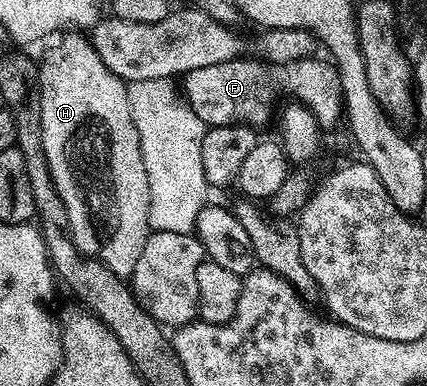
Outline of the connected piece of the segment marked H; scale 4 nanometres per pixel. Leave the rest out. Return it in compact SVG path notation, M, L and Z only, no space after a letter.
M68 33L61 39L64 40L44 60L41 58L38 63L40 104L42 105L42 145L46 149L46 161L48 162L54 185L66 205L67 228L74 245L83 255L89 255L92 259L98 260L102 265L106 265L106 269L110 269L116 275L128 277L131 276L134 265L138 265L138 257L142 257L142 249L146 245L150 234L148 226L148 218L150 217L150 181L146 177L146 165L142 161L138 129L134 125L134 117L130 113L128 84L114 73L110 73L110 69L106 69L106 65L98 57L92 40L87 34Z

